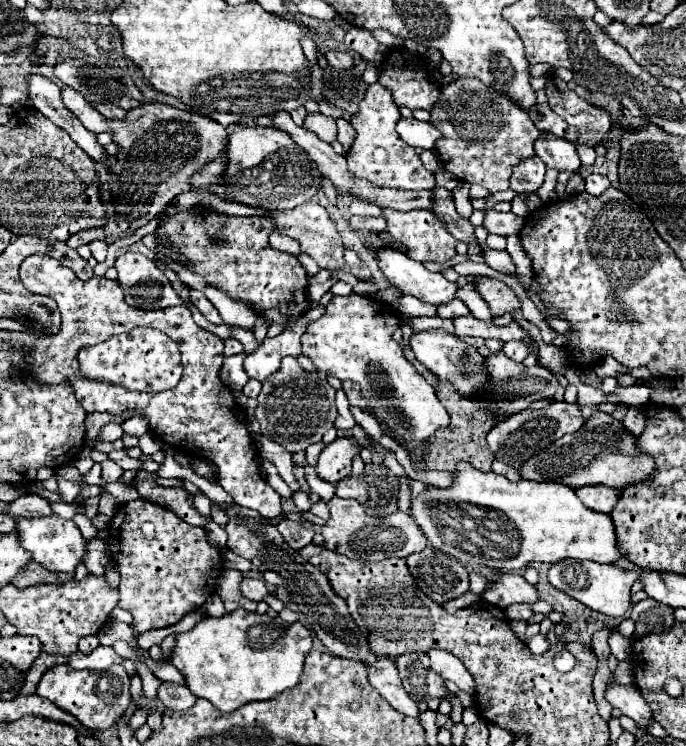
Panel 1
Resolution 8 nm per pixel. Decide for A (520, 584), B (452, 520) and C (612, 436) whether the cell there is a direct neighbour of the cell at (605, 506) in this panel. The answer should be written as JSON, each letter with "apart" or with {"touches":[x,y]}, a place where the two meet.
{"A":"apart","B":{"touches":[587,505]},"C":{"touches":[599,484]}}

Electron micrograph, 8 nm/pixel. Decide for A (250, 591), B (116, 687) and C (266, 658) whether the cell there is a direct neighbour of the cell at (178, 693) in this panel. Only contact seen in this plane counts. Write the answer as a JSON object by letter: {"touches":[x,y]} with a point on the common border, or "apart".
{"A":"apart","B":"apart","C":{"touches":[191,691]}}

